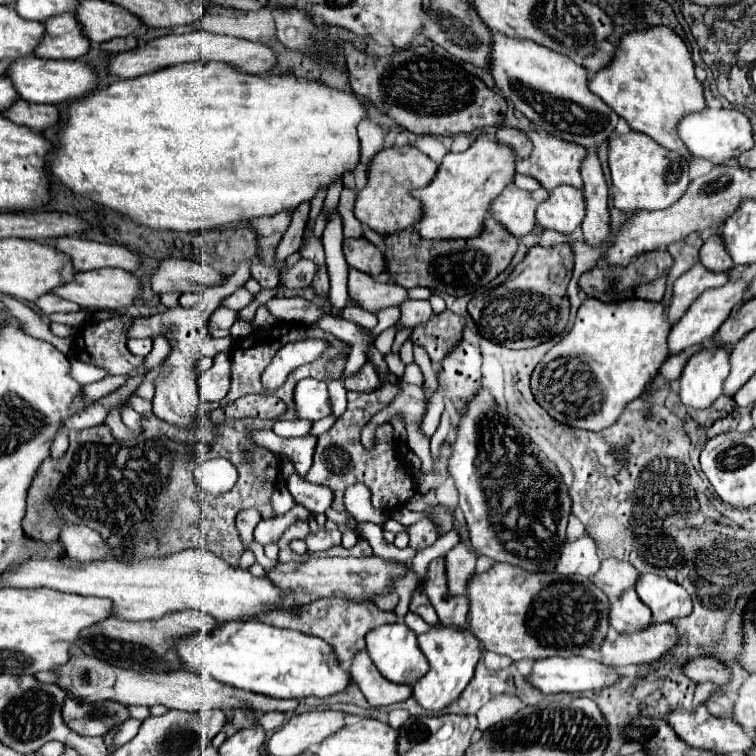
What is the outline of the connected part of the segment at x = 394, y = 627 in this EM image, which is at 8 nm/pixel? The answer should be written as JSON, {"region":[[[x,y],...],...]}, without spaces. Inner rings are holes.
{"region":[[[403,622],[397,624],[387,624],[381,628],[373,628],[367,634],[367,652],[373,660],[373,664],[377,666],[377,670],[391,682],[395,684],[407,684],[413,686],[421,676],[425,676],[425,672],[429,670],[427,658],[421,654],[419,646],[417,646],[417,636],[411,628],[407,628]]]}

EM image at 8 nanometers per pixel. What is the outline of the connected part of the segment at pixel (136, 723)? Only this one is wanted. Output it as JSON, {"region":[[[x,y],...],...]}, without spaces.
{"region":[[[129,718],[129,720],[125,720],[125,724],[121,726],[121,730],[117,732],[117,736],[115,736],[115,748],[119,748],[119,746],[123,746],[123,744],[127,744],[135,734],[137,734],[137,730],[139,730],[139,726],[141,726],[141,720],[133,720],[133,718]]]}

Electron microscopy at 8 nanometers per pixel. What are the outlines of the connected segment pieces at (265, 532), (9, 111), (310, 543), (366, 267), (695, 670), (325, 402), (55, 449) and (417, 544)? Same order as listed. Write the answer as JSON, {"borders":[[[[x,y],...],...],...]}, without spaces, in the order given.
{"borders":[[[[295,504],[295,508],[291,508],[287,514],[283,516],[277,516],[277,518],[267,518],[267,520],[261,520],[255,528],[255,540],[259,544],[271,544],[275,540],[279,540],[279,536],[297,520],[297,518],[307,518],[309,510],[303,508],[301,504]]],[[[19,98],[9,108],[5,108],[1,112],[1,116],[9,118],[11,122],[15,122],[19,126],[45,130],[45,128],[49,128],[49,126],[53,126],[57,122],[59,112],[57,112],[55,106],[49,106],[49,104],[29,104],[29,102]]],[[[319,528],[317,532],[309,532],[305,536],[305,544],[309,552],[321,552],[321,550],[329,550],[337,544],[341,544],[341,530],[325,530]]],[[[345,238],[343,254],[351,268],[357,268],[369,276],[377,276],[385,270],[383,252],[365,238]]],[[[699,656],[691,658],[689,662],[683,664],[683,674],[691,678],[695,684],[701,684],[701,682],[725,684],[729,680],[727,666],[715,658],[699,658]]],[[[305,378],[295,386],[295,412],[301,420],[317,422],[329,416],[329,398],[327,398],[327,384],[321,380]]],[[[61,428],[61,430],[57,432],[57,436],[53,438],[53,442],[51,442],[51,454],[53,454],[55,458],[59,458],[59,456],[63,456],[63,454],[65,454],[67,446],[69,446],[67,430],[65,430],[65,428]]],[[[421,518],[419,522],[415,522],[413,526],[409,526],[409,546],[417,548],[417,550],[423,550],[427,546],[431,546],[435,540],[437,540],[437,534],[435,534],[435,526],[429,518]]]]}

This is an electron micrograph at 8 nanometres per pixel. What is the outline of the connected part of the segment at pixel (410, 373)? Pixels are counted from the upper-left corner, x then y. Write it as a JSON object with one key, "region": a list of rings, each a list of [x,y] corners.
{"region":[[[413,362],[405,368],[405,376],[401,378],[403,382],[409,382],[409,384],[417,384],[417,386],[423,386],[423,374],[419,370],[419,366]]]}

